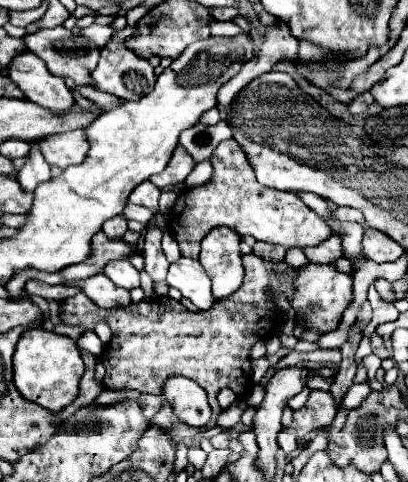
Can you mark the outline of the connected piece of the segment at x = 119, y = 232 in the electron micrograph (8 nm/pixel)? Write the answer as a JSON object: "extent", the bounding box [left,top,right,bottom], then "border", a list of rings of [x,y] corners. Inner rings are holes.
{"extent":[103,217,127,239],"border":[[[113,217],[103,225],[103,233],[109,235],[109,239],[123,239],[123,235],[127,233],[127,221],[123,217]]]}

